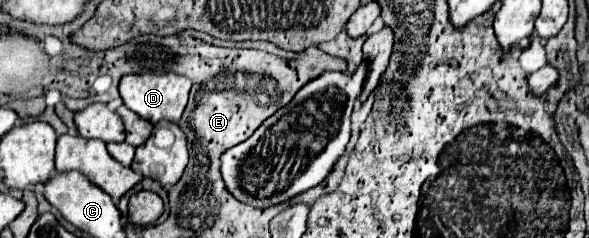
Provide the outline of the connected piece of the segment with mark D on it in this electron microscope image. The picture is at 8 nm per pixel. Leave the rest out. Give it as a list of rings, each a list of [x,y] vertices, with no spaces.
[[[127,74],[125,78],[121,78],[119,84],[119,92],[125,106],[135,114],[139,114],[143,120],[149,120],[151,124],[157,124],[161,120],[177,122],[187,106],[189,90],[191,80],[179,74],[137,74],[137,76]]]

